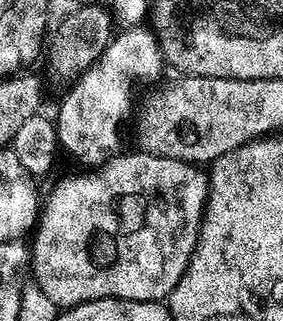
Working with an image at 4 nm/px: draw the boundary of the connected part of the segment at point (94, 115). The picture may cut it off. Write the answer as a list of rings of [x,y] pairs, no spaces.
[[[133,26],[116,38],[117,35],[66,89],[70,90],[62,96],[61,107],[55,115],[58,147],[78,158],[85,168],[96,168],[108,162],[122,149],[121,125],[133,110],[133,74],[145,74],[146,80],[153,82],[167,66],[152,29]]]

